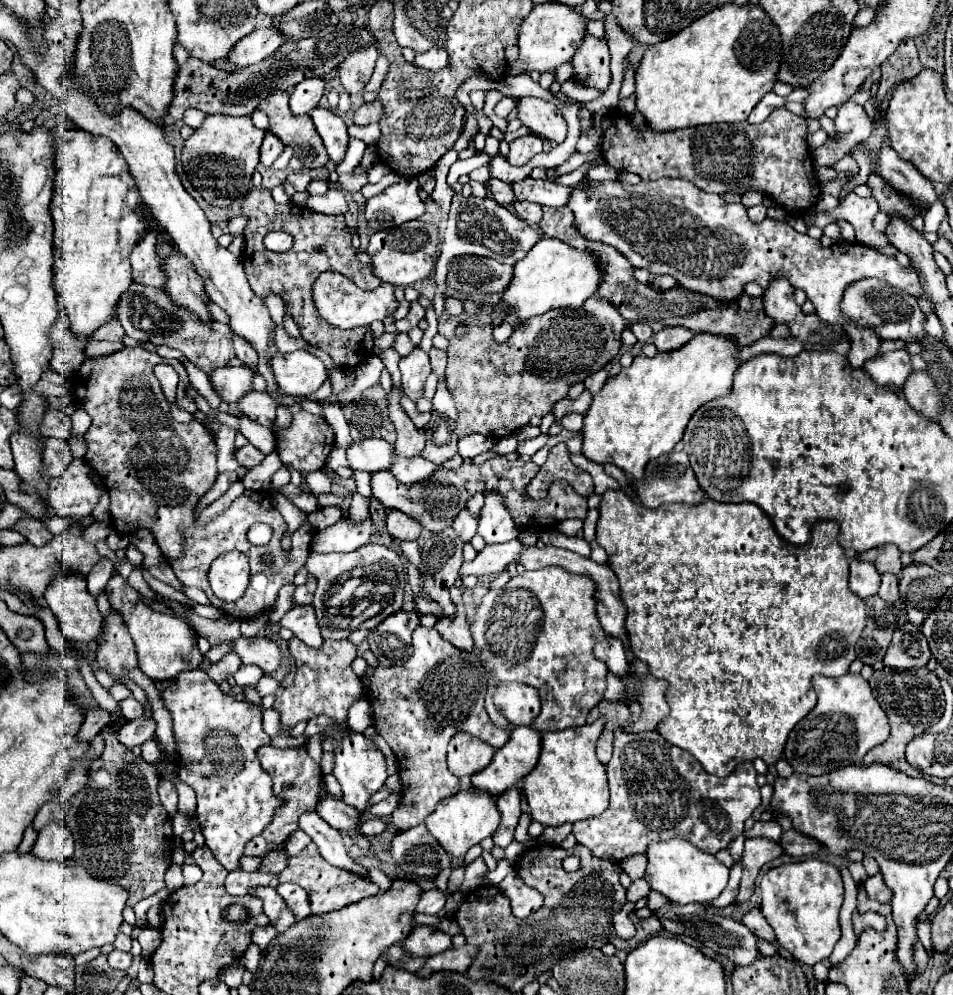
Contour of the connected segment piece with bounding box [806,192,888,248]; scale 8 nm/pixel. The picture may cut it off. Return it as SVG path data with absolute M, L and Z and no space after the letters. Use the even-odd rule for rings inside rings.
M848 192L846 198L840 200L840 204L830 210L830 212L818 212L814 216L806 218L806 224L816 224L820 228L824 228L830 222L836 220L846 220L854 226L858 242L866 244L866 246L874 246L874 248L886 248L888 240L884 234L876 232L872 228L872 218L878 212L878 204L872 198L860 198L854 192Z

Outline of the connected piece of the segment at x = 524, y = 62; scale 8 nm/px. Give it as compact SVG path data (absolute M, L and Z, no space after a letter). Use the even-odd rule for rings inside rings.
M538 4L532 8L532 12L522 20L520 32L518 32L518 58L510 62L510 70L514 76L520 74L530 74L532 70L538 72L548 72L552 68L558 68L562 62L568 62L576 48L580 46L580 38L584 36L586 28L586 18L576 12L574 8L568 8L564 4Z

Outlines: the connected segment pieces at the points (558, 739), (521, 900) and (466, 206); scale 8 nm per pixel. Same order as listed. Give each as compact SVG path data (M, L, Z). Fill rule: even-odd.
M598 718L592 726L568 728L564 732L544 732L542 752L536 768L524 776L524 794L530 806L532 820L544 826L560 826L602 814L608 808L610 792L606 766L596 756L596 740L606 720Z
M510 872L502 882L500 890L510 898L512 912L516 918L528 918L532 912L536 912L542 906L542 896L534 888L528 888L524 880L516 872Z
M456 192L452 198L452 206L448 212L448 226L444 230L444 242L442 242L442 254L436 262L436 296L432 300L436 316L444 312L444 290L446 290L446 264L456 256L488 256L502 264L514 266L518 260L526 256L526 252L538 242L538 232L534 232L524 220L520 220L514 212L500 206L492 198L464 198L462 192Z

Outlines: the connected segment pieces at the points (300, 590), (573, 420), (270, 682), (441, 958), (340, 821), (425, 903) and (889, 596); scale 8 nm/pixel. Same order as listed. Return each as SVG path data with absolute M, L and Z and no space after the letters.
M310 576L310 582L308 582L306 586L298 586L298 588L296 588L294 604L312 604L314 590L316 590L316 580Z
M568 414L560 420L560 424L566 428L566 430L582 430L582 420L584 416L582 414Z
M264 674L264 676L260 678L260 682L256 684L256 690L258 690L258 694L264 698L266 694L274 694L274 692L278 690L278 686L280 686L280 682L278 682L276 678L272 678L270 674Z
M464 944L460 948L448 948L436 956L430 956L420 970L420 976L428 976L438 970L452 970L452 972L466 972L474 958L478 956L478 948L472 948L470 944Z
M326 792L320 802L316 804L316 814L326 820L332 828L340 830L340 832L348 832L352 838L358 840L358 846L368 848L368 840L360 834L356 834L356 826L358 826L358 812L356 808L350 808L348 804L344 804L342 800L336 800L330 792Z
M432 888L432 890L426 890L416 906L416 912L422 912L422 914L438 914L446 904L446 894L438 888Z
M882 574L882 586L878 590L878 596L886 602L894 602L898 598L898 576Z

